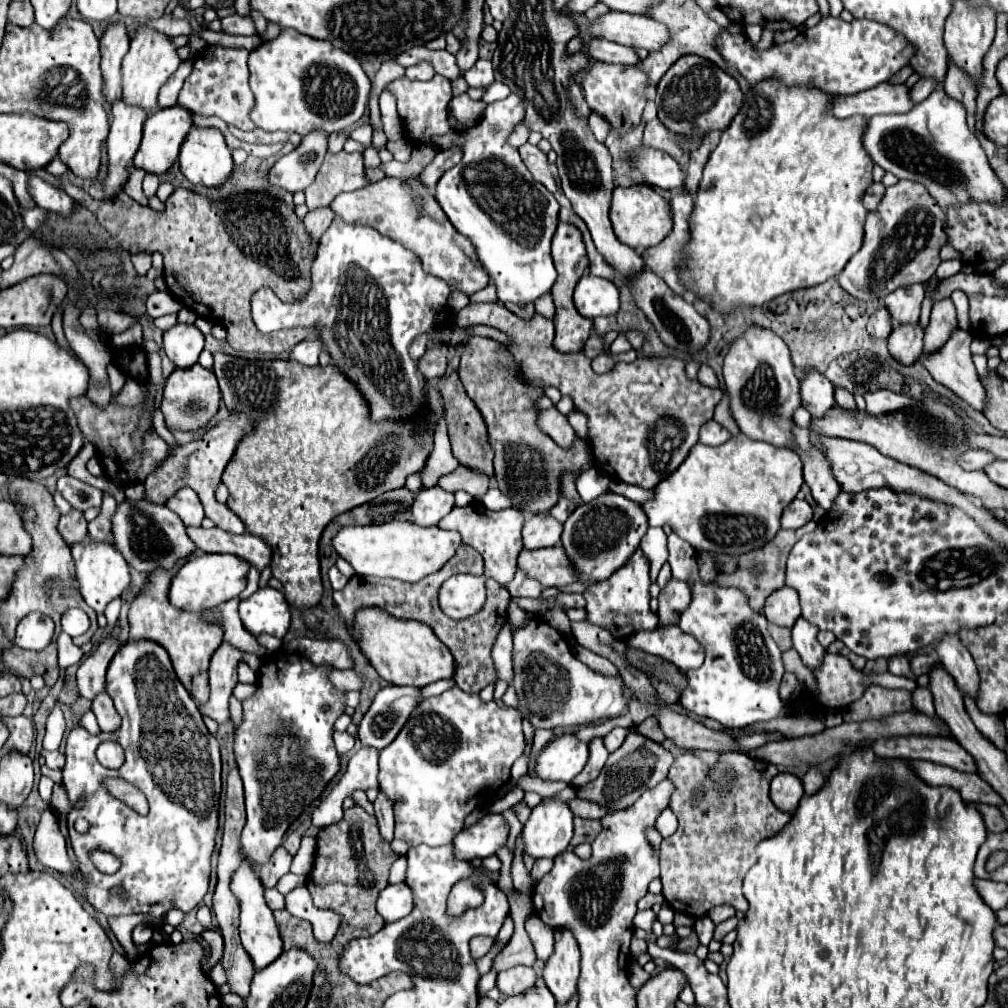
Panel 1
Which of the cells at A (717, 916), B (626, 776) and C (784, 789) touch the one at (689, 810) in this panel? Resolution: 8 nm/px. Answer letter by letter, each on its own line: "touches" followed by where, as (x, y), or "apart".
A: touches (721, 904)
B: touches (670, 767)
C: touches (772, 800)

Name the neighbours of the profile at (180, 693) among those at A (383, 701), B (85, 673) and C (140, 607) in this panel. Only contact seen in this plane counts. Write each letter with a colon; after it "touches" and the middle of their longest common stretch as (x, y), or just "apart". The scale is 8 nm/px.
A: apart
B: touches (108, 666)
C: touches (168, 657)

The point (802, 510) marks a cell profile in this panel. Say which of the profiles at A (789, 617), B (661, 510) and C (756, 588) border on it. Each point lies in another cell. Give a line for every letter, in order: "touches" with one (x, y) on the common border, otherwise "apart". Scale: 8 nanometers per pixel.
A: apart
B: touches (783, 511)
C: touches (798, 527)

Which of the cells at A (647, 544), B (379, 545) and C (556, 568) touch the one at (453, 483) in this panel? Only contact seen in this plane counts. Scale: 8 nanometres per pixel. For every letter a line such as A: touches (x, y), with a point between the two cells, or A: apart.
A: apart
B: apart
C: apart

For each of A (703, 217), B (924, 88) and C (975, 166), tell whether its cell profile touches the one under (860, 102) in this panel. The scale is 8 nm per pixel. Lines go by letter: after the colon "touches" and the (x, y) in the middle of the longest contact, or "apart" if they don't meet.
A: touches (845, 117)
B: touches (910, 98)
C: touches (892, 113)

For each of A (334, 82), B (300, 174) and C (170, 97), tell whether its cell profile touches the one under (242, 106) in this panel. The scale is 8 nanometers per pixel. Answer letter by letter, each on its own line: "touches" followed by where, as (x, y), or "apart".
A: touches (252, 92)
B: apart
C: touches (184, 82)

